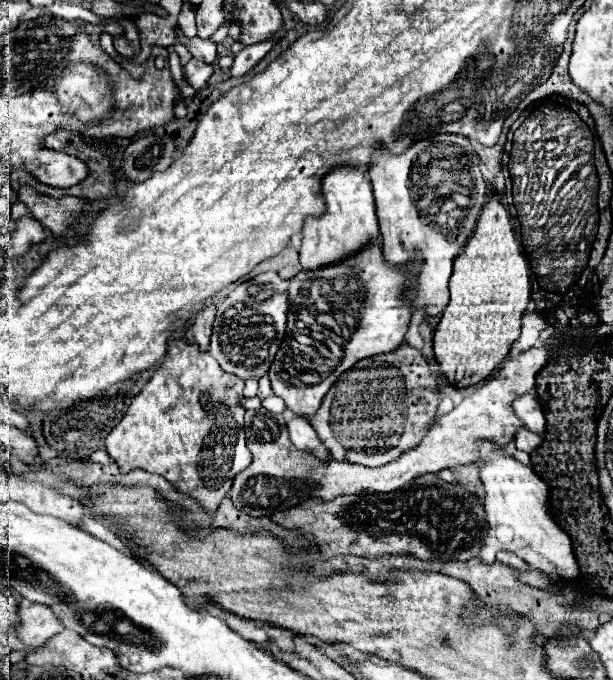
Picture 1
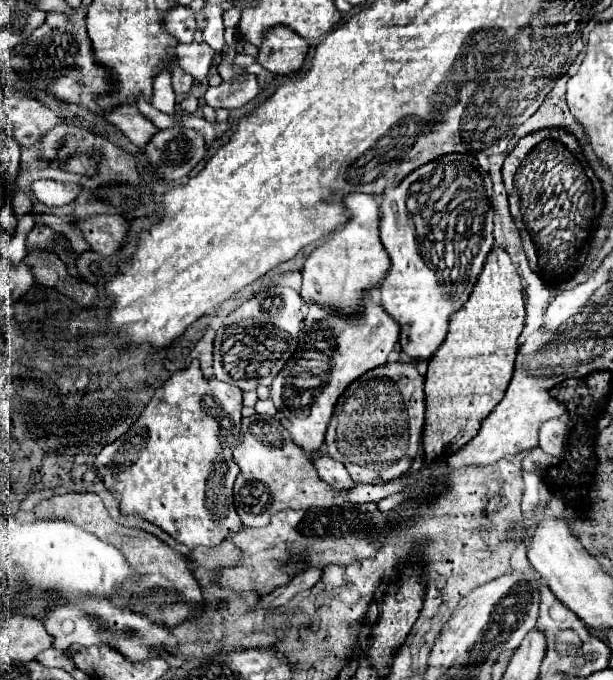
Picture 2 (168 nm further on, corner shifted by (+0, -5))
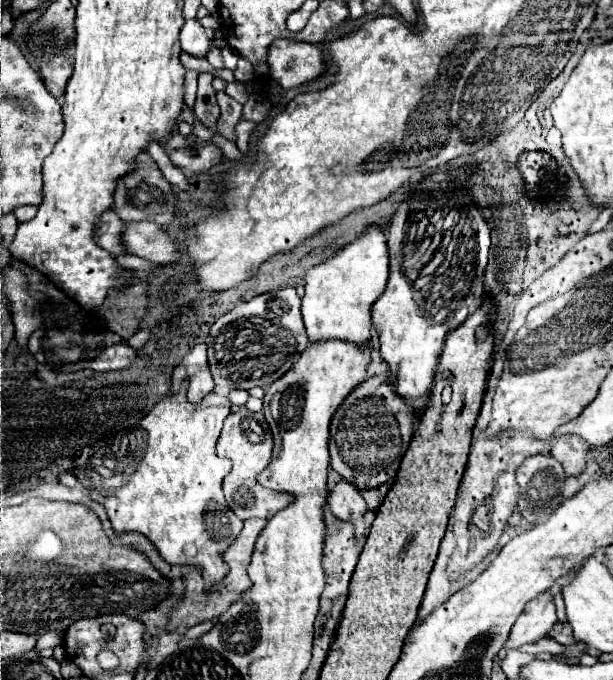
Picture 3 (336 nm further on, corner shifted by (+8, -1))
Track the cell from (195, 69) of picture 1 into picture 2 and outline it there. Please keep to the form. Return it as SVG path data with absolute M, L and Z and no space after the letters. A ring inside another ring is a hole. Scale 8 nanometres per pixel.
M194 41L190 45L178 45L176 55L178 55L180 67L188 75L192 75L196 81L206 79L208 69L212 65L212 57L214 57L212 47L208 47L206 43L196 43Z

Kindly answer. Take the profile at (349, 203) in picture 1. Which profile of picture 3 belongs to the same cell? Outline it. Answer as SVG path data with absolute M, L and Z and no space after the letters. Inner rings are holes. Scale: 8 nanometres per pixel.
M368 227L364 235L340 249L332 259L316 265L306 273L302 315L308 339L328 341L340 339L356 345L368 345L372 339L370 307L384 293L388 283L388 247L380 227Z

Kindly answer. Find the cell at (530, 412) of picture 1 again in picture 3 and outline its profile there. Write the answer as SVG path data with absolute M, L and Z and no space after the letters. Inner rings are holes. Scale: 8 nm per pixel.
M564 435L552 443L550 455L562 463L568 477L578 477L584 473L590 447L576 435Z

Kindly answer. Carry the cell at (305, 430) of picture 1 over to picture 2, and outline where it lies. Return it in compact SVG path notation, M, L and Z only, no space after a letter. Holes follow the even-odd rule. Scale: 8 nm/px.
M322 451L312 453L312 461L314 461L314 467L316 467L320 479L330 483L334 489L348 489L354 483L350 479L346 467L340 461L328 457L326 453L322 453Z

